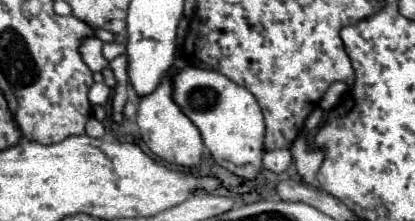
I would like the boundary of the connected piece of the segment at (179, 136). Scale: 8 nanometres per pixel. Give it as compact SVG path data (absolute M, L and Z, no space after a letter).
M164 79L152 95L146 95L146 97L140 99L136 121L138 121L142 139L148 145L148 149L154 155L158 155L160 159L164 159L166 163L174 163L174 165L180 165L180 167L186 167L186 169L196 169L196 167L202 165L204 145L202 145L200 131L192 125L192 121L172 101L170 79Z

